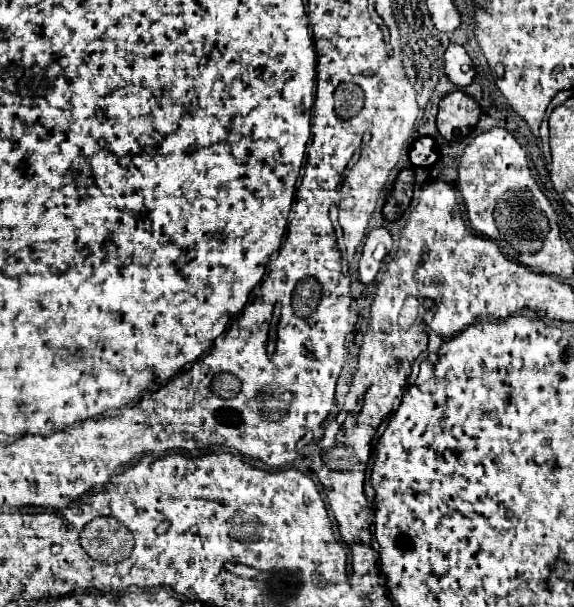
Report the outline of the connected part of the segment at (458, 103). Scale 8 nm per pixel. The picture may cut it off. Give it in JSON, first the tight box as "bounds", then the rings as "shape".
{"bounds":[436,91,480,141],"shape":[[[464,91],[448,93],[436,115],[436,129],[446,141],[462,141],[480,119],[480,105]]]}

